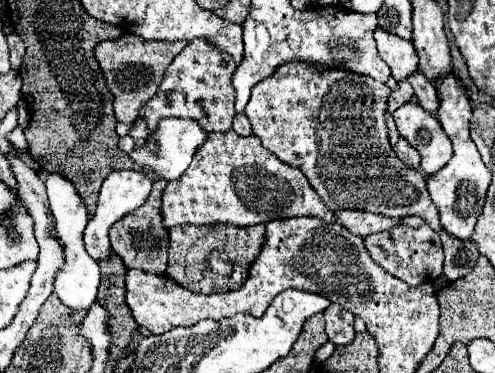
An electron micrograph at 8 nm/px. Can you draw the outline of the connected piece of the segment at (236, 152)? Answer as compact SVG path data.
M236 131L226 133L210 133L206 143L196 151L190 167L186 173L170 181L162 193L162 215L164 225L170 229L174 225L192 223L192 225L212 225L212 223L228 223L238 227L268 223L280 217L320 217L326 223L334 223L336 217L330 209L326 209L324 201L318 197L318 193L310 187L308 179L302 175L300 169L284 165L274 153L264 149L258 141L258 137L240 137Z

